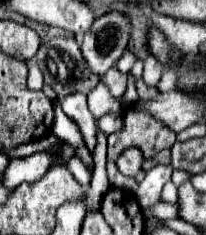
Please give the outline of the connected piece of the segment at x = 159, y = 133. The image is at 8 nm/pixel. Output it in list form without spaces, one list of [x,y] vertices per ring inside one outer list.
[[[128,110],[124,116],[124,130],[108,136],[108,158],[116,160],[126,148],[138,148],[146,160],[156,156],[164,148],[172,148],[176,134],[170,134],[166,126],[158,126],[146,112]]]

